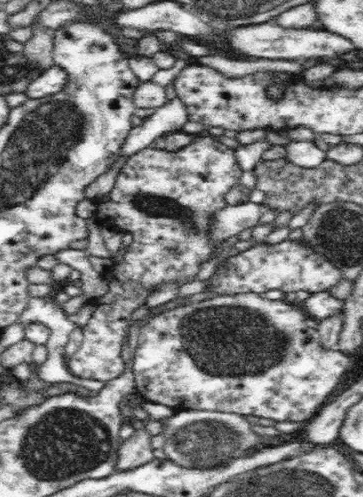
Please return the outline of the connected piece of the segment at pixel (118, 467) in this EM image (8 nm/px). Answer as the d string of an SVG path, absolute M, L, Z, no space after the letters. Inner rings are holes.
M141 425L136 426L136 430L130 438L121 441L117 450L115 462L115 472L126 472L134 470L144 464L148 464L155 457L152 454L154 448L151 447L152 435L148 434Z

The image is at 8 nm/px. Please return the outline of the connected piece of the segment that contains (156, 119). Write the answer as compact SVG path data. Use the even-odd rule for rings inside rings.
M172 98L159 106L140 126L133 127L126 138L123 157L131 157L148 148L156 138L180 131L188 122L188 107L182 98Z

